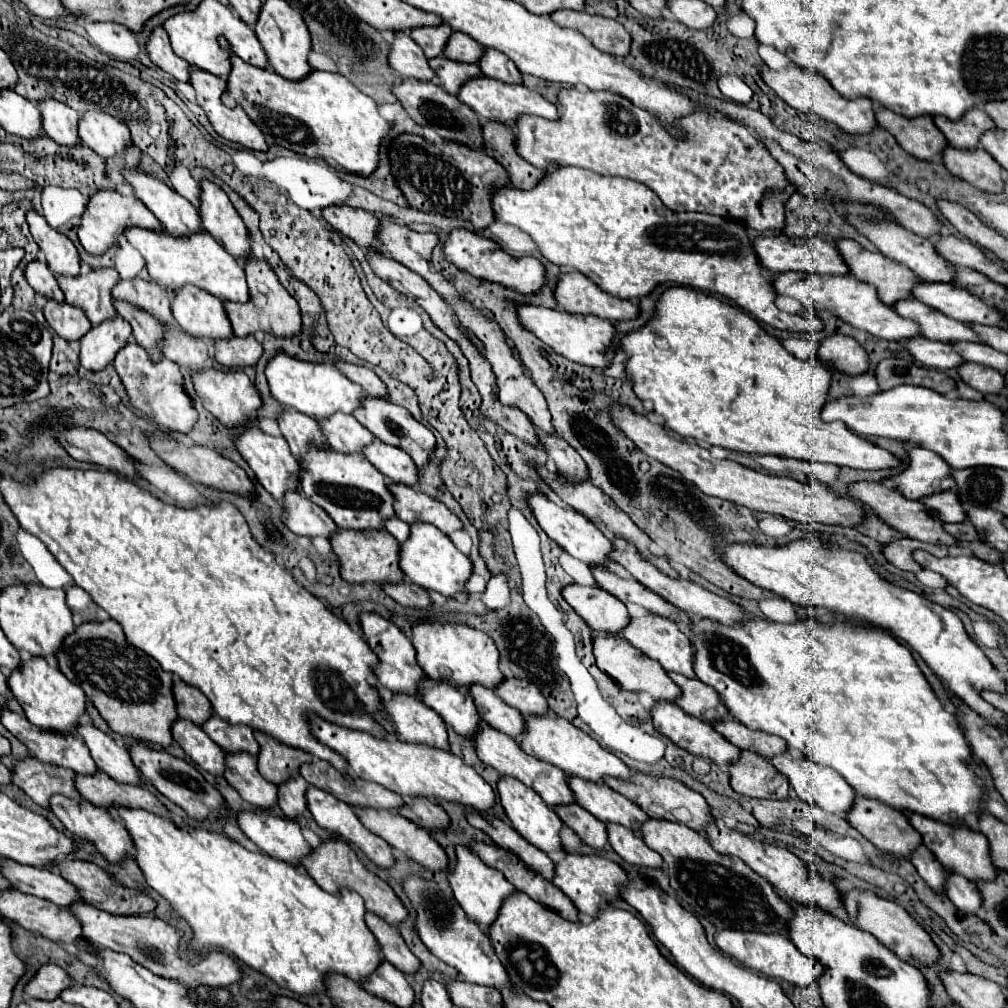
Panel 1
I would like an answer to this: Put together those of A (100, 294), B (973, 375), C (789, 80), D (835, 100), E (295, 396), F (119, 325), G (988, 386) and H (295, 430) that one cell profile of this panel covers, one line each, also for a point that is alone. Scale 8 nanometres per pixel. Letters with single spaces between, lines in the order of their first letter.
A
B G
C D
E
F
H

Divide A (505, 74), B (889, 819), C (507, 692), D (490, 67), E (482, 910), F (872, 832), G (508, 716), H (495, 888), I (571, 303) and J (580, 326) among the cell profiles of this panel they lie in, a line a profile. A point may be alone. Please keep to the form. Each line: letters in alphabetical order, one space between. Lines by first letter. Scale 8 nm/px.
A D
B F
C
E H
G
I
J

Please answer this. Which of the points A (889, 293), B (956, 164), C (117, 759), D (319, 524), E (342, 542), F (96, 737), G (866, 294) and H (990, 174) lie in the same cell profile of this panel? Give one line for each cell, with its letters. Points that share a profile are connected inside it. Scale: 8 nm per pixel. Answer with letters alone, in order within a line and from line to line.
A
B H
C F
D
E
G

